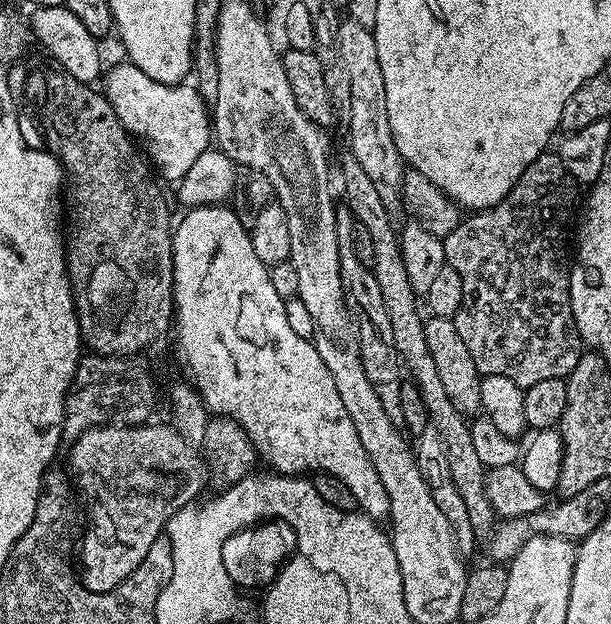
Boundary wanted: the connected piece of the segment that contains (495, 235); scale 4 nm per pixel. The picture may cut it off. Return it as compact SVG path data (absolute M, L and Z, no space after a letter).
M542 153L538 156L538 160L534 160L534 164L530 164L530 168L526 168L522 172L522 176L518 176L514 188L510 188L510 192L501 202L494 204L489 210L481 210L465 217L458 224L458 228L454 228L454 232L450 232L442 240L445 263L455 268L458 276L462 276L462 304L454 319L458 328L458 336L462 336L462 344L466 344L470 356L474 356L474 364L480 369L481 375L506 376L508 379L514 380L514 384L527 388L530 384L538 384L538 380L567 379L568 374L574 372L574 364L578 364L582 353L580 333L576 327L574 312L570 304L570 276L572 275L570 243L574 238L572 213L576 210L576 190L578 190L578 184L574 180L574 176L570 176L570 172L566 172L566 164L562 164L559 153Z

